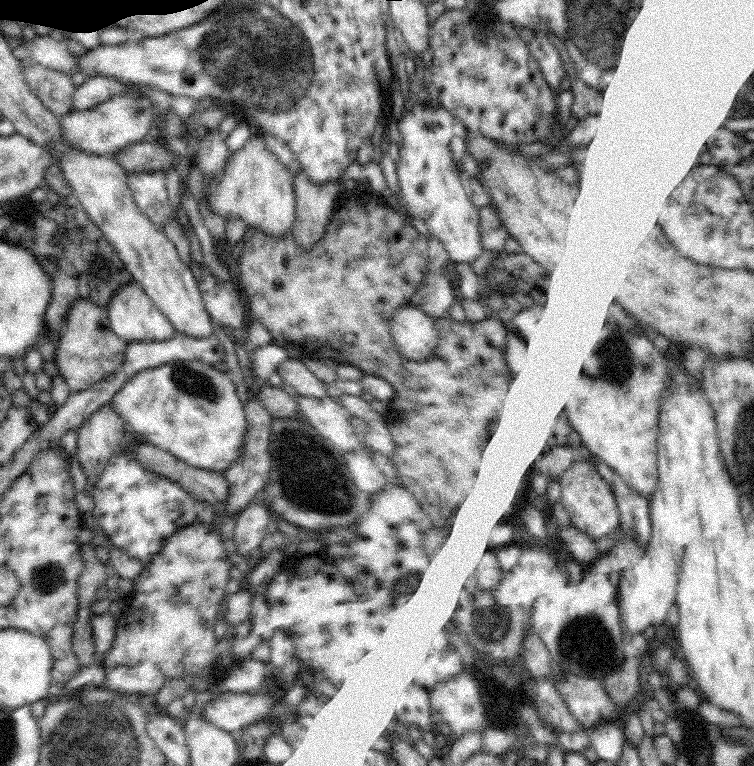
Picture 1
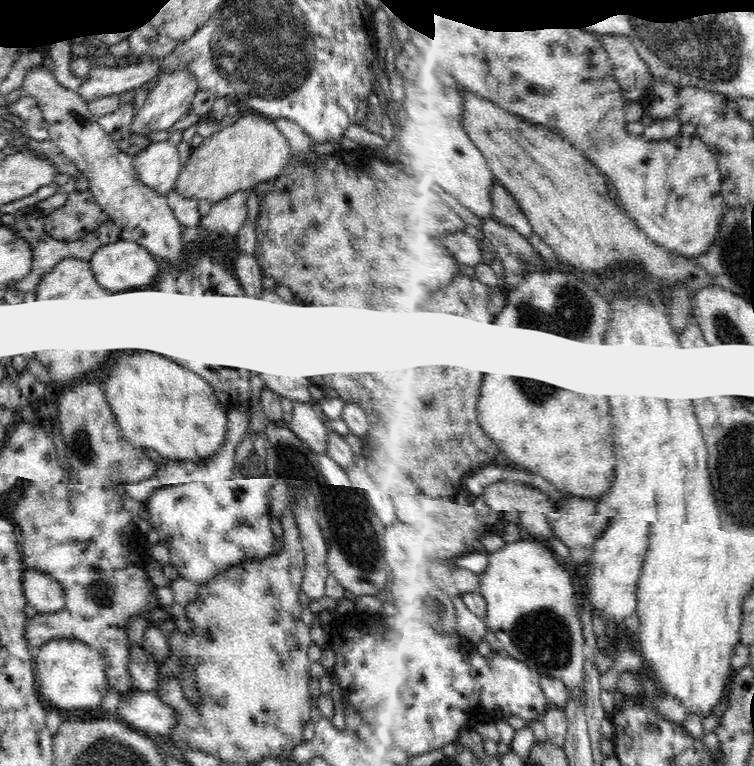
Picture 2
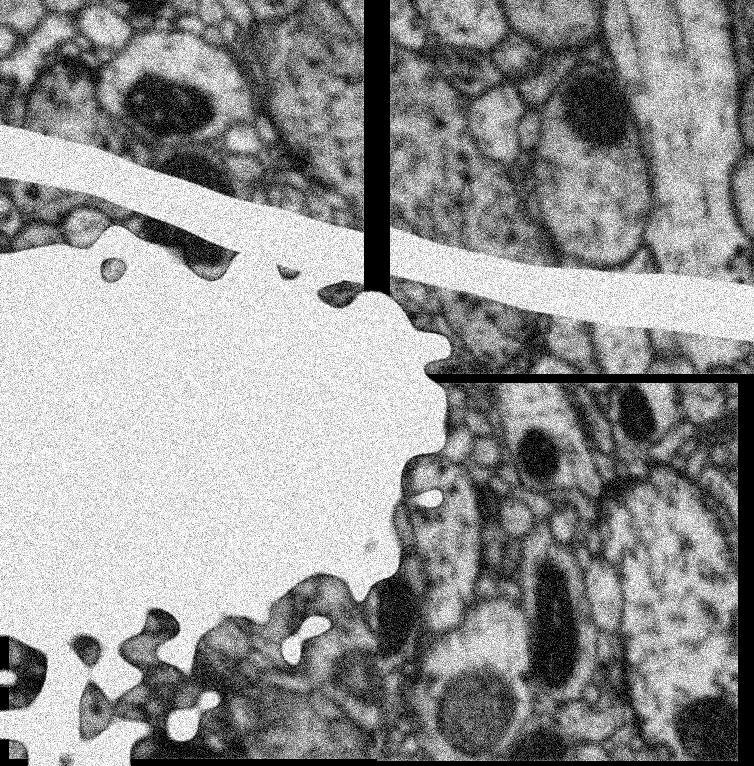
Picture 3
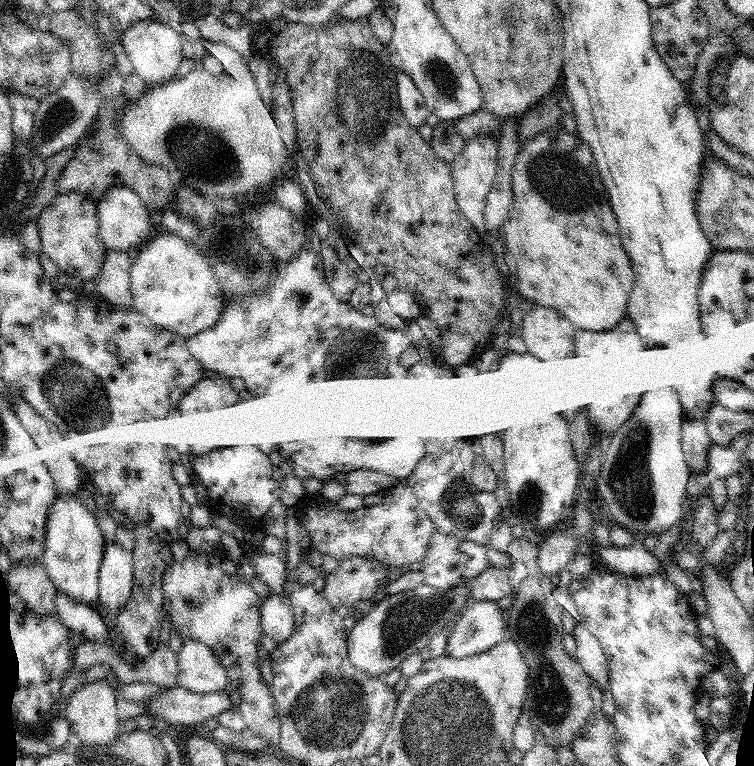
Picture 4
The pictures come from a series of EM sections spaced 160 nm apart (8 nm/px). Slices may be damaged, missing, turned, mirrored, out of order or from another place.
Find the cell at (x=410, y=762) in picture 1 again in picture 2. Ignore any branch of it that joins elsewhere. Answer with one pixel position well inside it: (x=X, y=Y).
(x=356, y=764)

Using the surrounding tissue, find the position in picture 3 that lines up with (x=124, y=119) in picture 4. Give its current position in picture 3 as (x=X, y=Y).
(x=66, y=91)

